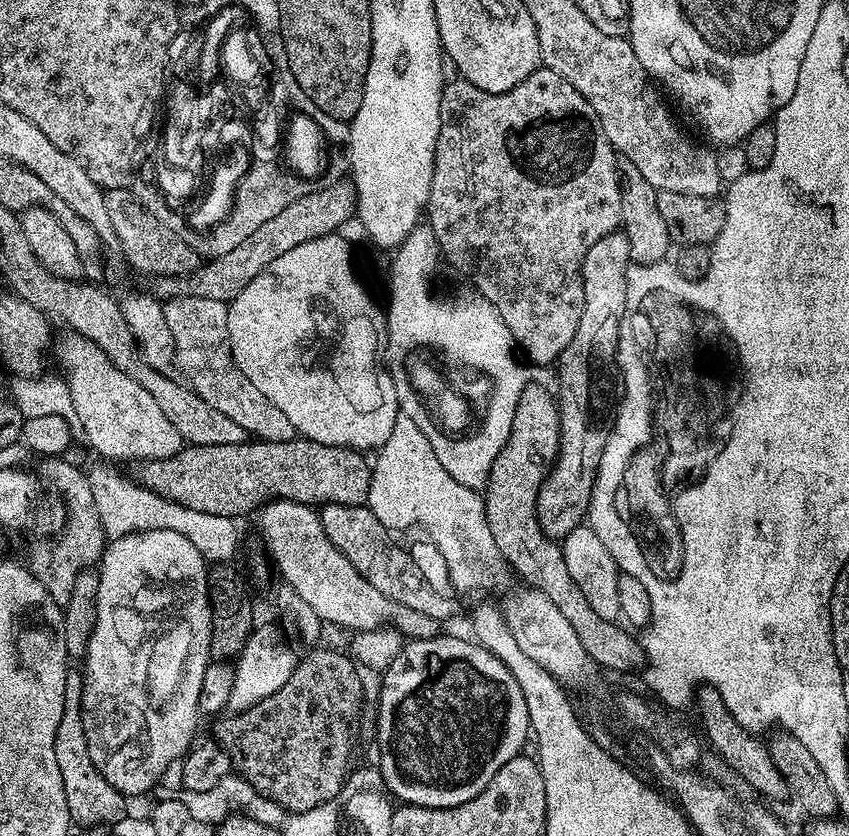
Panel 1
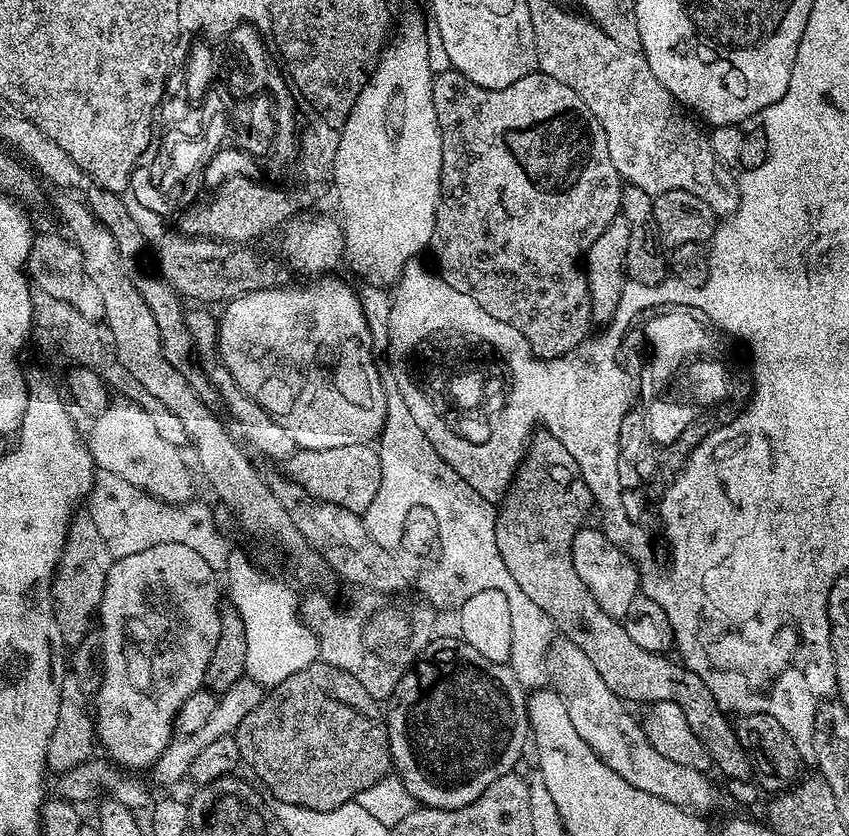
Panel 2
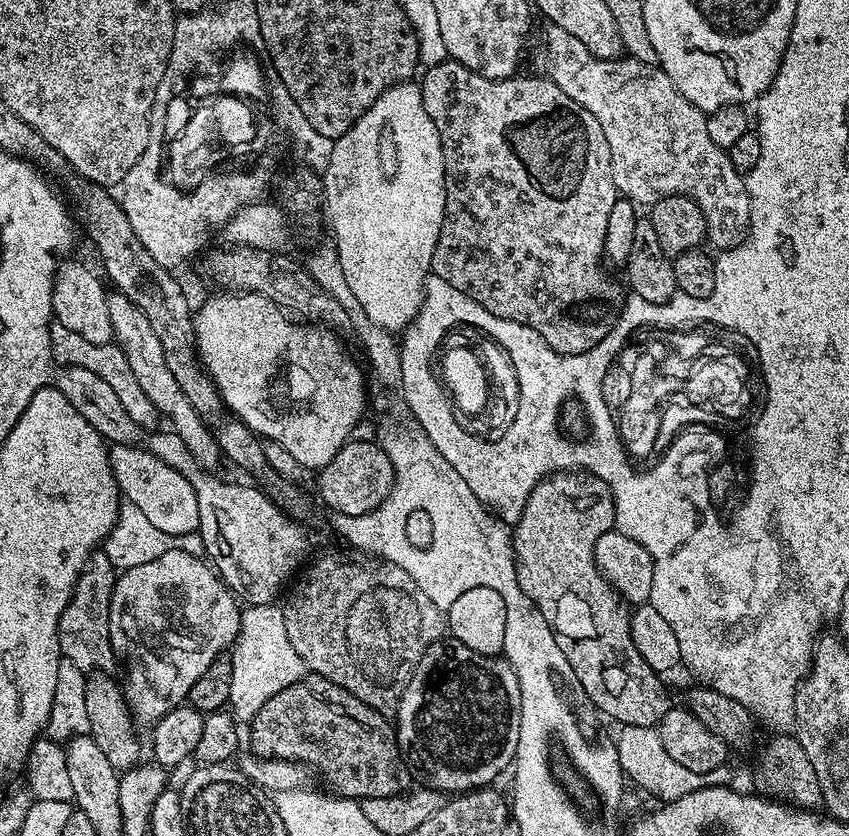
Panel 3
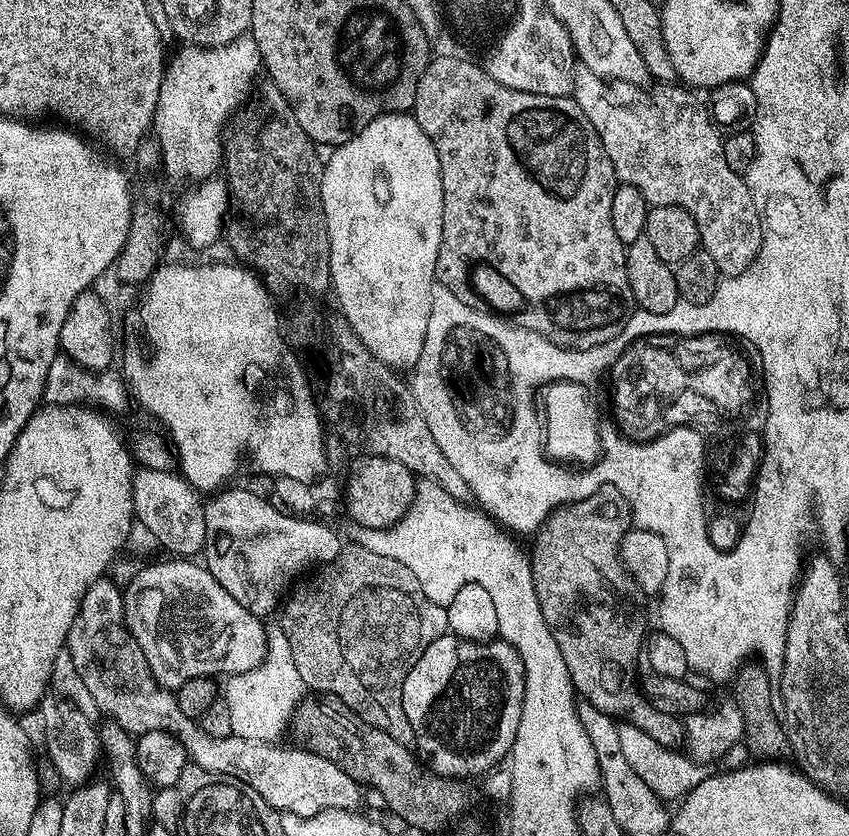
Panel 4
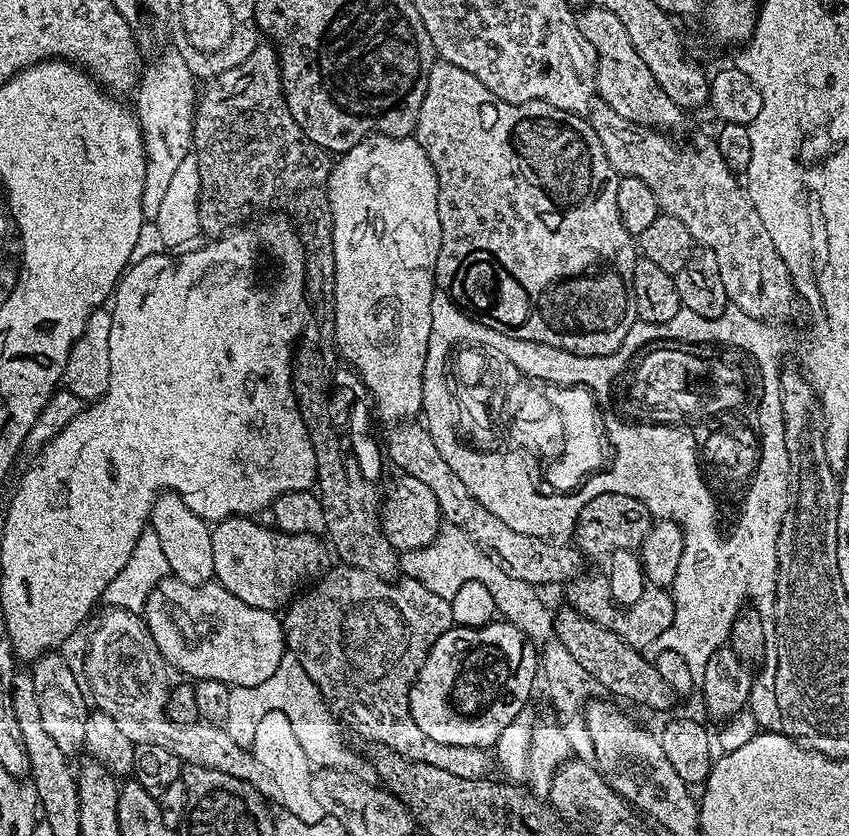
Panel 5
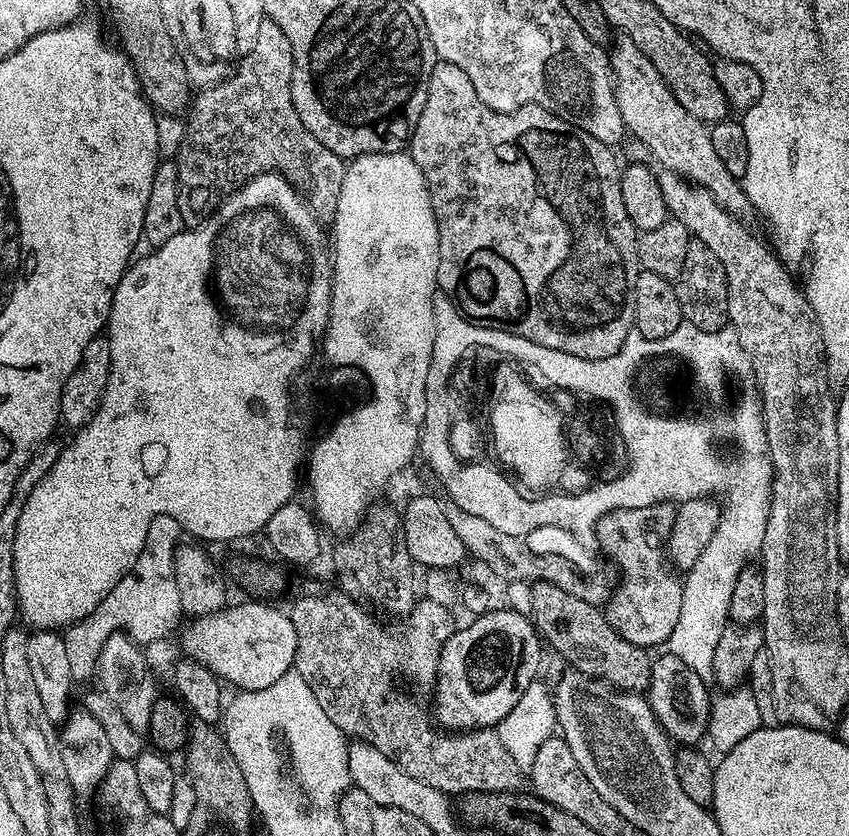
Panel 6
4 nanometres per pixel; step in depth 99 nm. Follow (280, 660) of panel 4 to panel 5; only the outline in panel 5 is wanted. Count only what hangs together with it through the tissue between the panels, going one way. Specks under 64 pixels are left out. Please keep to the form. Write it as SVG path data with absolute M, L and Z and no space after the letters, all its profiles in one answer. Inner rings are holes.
M285 651L278 670L254 687L231 687L227 696L227 718L224 727L234 742L251 745L262 731L270 726L270 718L282 720L287 735L299 739L309 761L316 768L332 768L359 773L360 760L345 748L332 713L329 712L318 688L302 668L295 654ZM256 737L256 738L255 738ZM253 739L253 740L252 740ZM252 740L252 741L251 741Z

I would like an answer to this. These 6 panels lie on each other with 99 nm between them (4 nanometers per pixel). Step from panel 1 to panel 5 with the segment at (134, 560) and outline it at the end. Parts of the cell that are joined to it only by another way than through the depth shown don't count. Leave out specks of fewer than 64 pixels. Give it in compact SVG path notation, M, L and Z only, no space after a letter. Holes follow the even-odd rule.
M165 578L149 594L142 616L158 650L164 655L165 665L172 667L173 664L178 671L192 676L188 678L196 680L217 680L231 687L258 686L278 670L286 651L281 617L275 611L246 605L217 582L194 585Z

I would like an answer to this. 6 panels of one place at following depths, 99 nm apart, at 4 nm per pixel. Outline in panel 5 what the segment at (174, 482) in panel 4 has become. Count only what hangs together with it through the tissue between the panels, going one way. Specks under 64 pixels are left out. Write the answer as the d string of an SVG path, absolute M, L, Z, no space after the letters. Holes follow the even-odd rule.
M161 492L152 504L150 526L158 534L159 545L169 563L169 573L175 579L194 585L206 584L213 579L212 528L209 521L203 520L185 497L176 492Z

